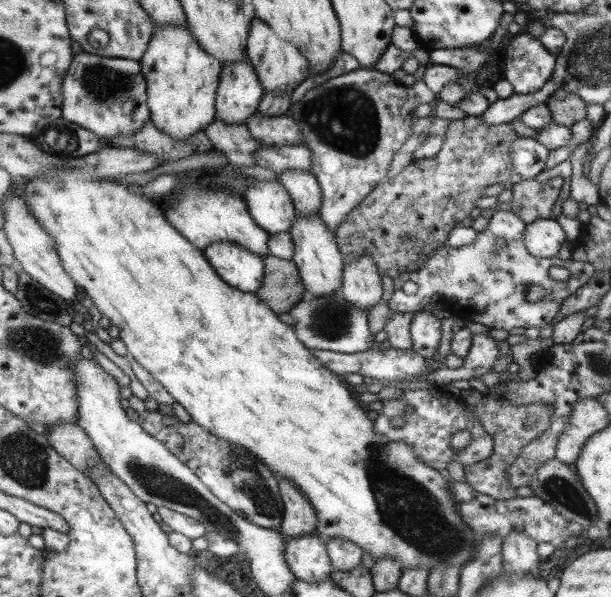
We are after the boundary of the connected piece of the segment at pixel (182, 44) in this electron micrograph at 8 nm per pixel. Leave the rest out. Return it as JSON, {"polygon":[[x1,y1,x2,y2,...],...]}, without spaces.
{"polygon":[[156,27,148,45,140,63,147,81,151,122,172,139,187,141,195,133,204,132,215,120,215,99,223,67,201,48,186,27]]}

